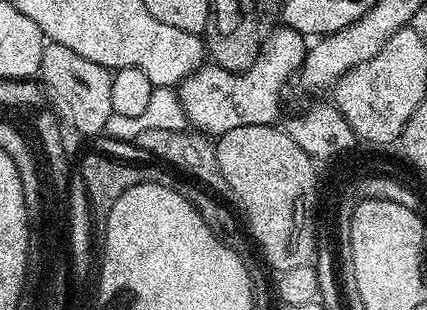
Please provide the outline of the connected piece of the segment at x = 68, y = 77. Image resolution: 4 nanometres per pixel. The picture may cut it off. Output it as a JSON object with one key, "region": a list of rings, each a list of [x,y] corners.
{"region":[[[48,43],[42,51],[38,77],[39,80],[44,80],[43,92],[61,122],[69,121],[88,139],[95,133],[104,133],[106,119],[110,119],[113,112],[110,107],[112,73],[106,67],[90,63],[90,59],[82,59],[82,55],[70,51],[70,47]]]}

